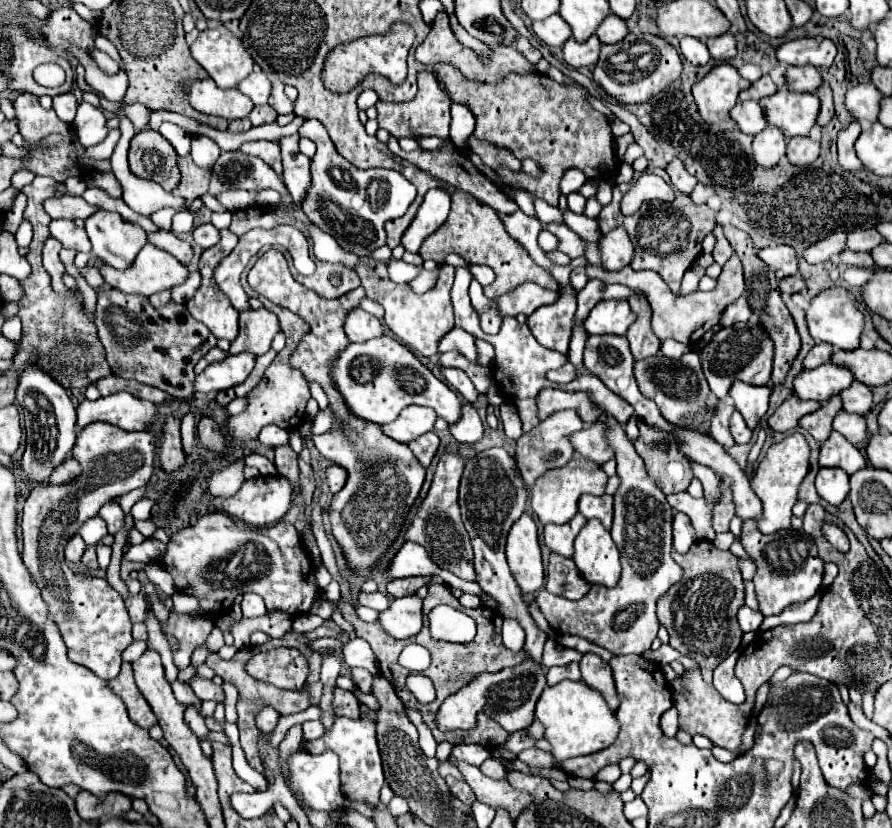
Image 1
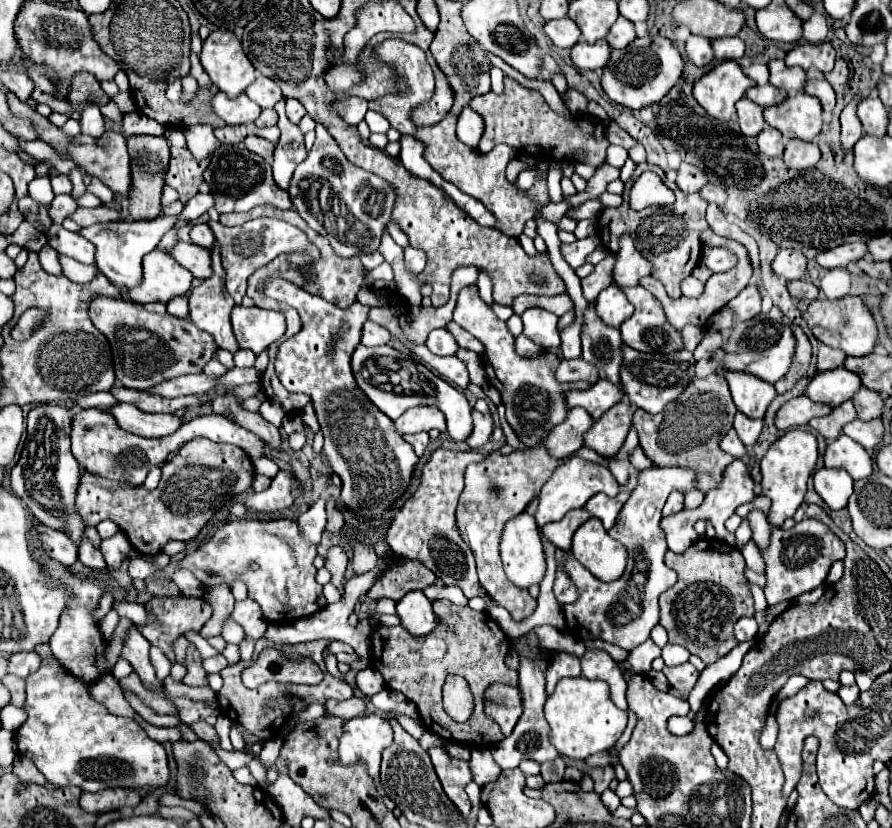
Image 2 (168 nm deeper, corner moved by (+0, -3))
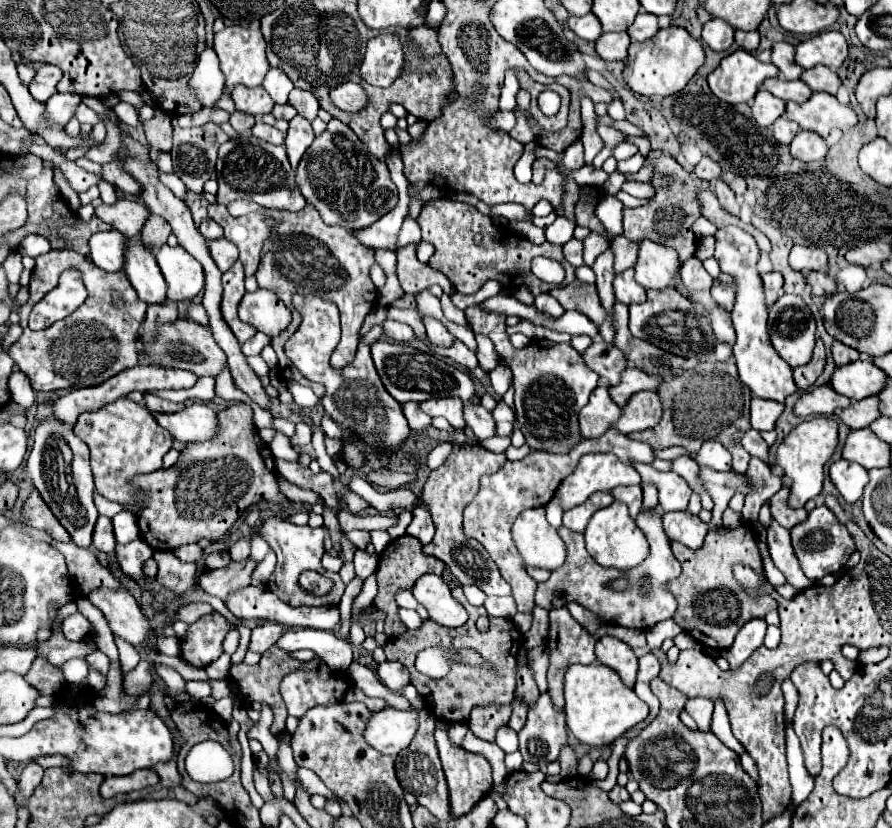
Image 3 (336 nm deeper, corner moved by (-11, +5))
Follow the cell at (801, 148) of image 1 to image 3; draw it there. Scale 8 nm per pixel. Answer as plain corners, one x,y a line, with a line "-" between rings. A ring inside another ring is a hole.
801,130
791,142
791,154
793,154
793,158
797,158
801,162
823,160
827,156
827,144
821,136

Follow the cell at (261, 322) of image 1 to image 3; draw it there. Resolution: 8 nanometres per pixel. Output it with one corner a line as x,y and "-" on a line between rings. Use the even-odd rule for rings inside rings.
257,288
255,292
247,292
243,296
239,304
239,318
273,338
289,326
291,312
285,308
275,292

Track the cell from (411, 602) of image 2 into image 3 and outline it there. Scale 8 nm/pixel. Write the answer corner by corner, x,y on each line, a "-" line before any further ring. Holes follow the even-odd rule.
425,574
415,582
411,592
417,598
417,602
421,602
429,610
431,620
435,620
437,624
449,628
465,624
467,610
451,596
451,588
443,580
443,576

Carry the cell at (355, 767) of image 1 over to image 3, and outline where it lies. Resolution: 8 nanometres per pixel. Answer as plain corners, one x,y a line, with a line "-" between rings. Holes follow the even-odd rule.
391,706
375,712
365,728
365,738
373,748
383,754
397,756
403,748
411,744
417,732
417,712
415,710
395,710

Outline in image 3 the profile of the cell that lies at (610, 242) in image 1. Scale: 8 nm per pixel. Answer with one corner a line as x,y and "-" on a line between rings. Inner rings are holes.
641,240
639,260
635,264
635,280
643,288
663,290
679,280
679,256
673,248

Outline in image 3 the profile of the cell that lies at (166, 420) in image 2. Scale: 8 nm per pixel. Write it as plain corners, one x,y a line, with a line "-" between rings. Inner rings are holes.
189,404
185,410
175,414
153,414
161,428
169,430
181,444
211,440
219,432
217,412
207,404

